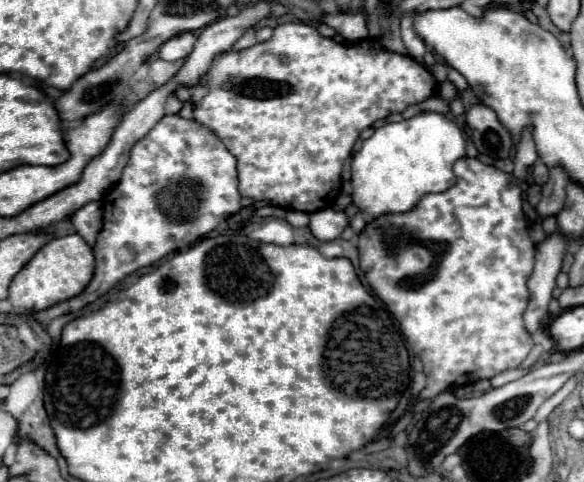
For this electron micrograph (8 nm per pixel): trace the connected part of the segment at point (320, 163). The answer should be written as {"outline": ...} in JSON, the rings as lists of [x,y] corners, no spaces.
{"outline":[[[285,23],[285,25],[277,25],[273,31],[273,37],[265,43],[257,43],[243,51],[227,51],[227,53],[219,55],[213,61],[207,75],[203,75],[203,81],[191,89],[191,103],[193,103],[193,119],[207,125],[209,129],[213,129],[219,135],[219,139],[223,141],[223,145],[237,157],[239,191],[243,197],[251,197],[253,201],[269,199],[269,201],[275,201],[283,209],[313,213],[313,211],[331,207],[337,201],[337,197],[341,195],[341,169],[343,169],[343,163],[349,157],[353,145],[357,143],[361,131],[371,127],[377,119],[385,119],[391,113],[403,113],[409,105],[429,99],[433,93],[435,93],[433,75],[411,57],[399,57],[397,53],[383,53],[383,49],[379,49],[379,45],[375,45],[375,41],[371,41],[371,39],[363,39],[363,41],[357,41],[351,45],[341,45],[329,37],[319,35],[319,31],[313,25]]]}

